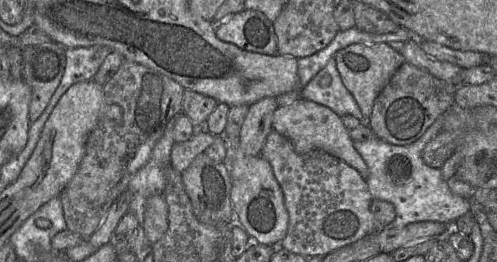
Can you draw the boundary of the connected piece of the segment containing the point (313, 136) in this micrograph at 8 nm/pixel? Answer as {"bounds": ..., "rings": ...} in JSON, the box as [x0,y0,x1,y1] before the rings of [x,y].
{"bounds":[272,99,368,180],"rings":[[[297,99],[286,106],[279,106],[272,120],[272,129],[286,137],[298,154],[305,154],[314,150],[326,152],[356,169],[366,180],[368,167],[364,159],[353,146],[349,130],[342,121],[342,117],[330,108],[304,99]]]}

